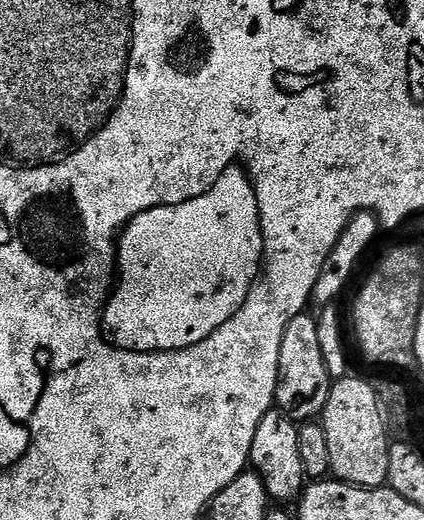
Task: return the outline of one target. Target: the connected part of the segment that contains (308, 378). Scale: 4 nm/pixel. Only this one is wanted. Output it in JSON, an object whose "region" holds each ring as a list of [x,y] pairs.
{"region":[[[305,311],[294,315],[294,319],[290,319],[286,327],[286,335],[282,335],[280,374],[275,404],[280,412],[297,423],[311,422],[323,414],[326,399],[330,399],[334,380],[322,351],[319,320],[315,316],[311,317],[310,314],[311,312]]]}

